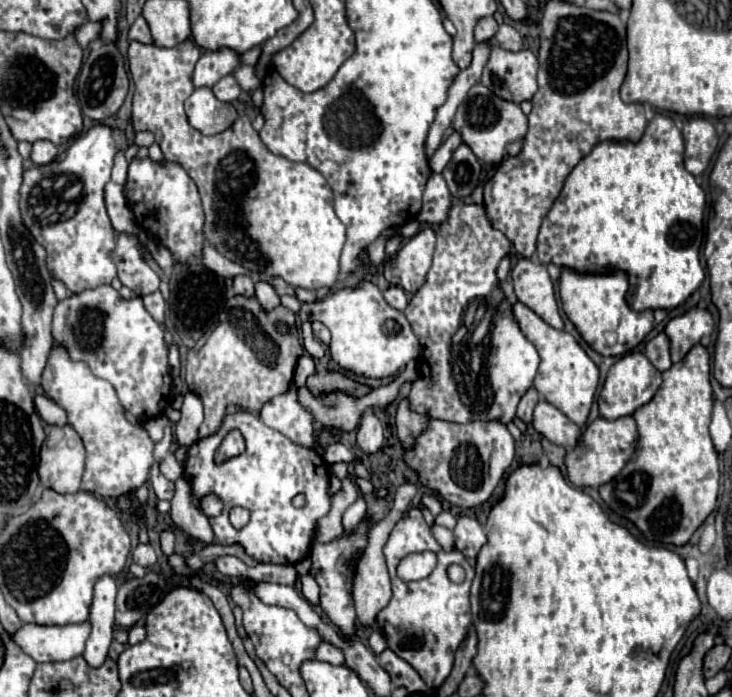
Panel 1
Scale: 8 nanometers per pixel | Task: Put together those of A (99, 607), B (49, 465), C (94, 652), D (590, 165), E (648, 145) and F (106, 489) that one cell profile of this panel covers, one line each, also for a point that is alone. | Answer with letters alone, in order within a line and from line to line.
A C
B
D E
F

